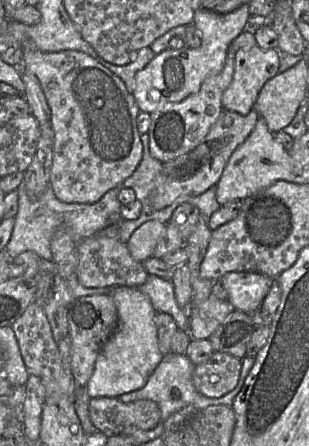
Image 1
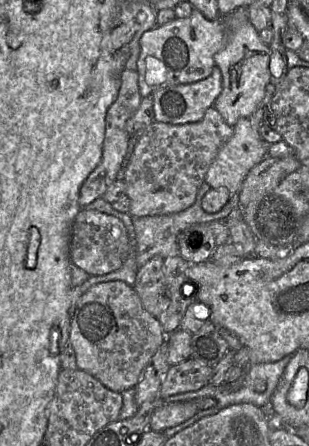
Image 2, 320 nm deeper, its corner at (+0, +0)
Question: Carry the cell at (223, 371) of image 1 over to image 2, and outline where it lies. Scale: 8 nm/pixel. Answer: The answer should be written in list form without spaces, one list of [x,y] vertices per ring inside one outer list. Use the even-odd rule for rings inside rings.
[[[189,358],[171,366],[161,385],[159,396],[169,396],[190,391],[197,391],[210,383],[213,367]]]

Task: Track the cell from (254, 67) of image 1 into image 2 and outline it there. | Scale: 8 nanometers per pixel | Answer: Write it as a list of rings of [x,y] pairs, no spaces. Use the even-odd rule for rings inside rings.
[[[238,8],[226,19],[227,43],[214,55],[215,65],[222,73],[222,91],[214,102],[214,108],[224,121],[233,127],[239,118],[249,118],[262,103],[266,86],[270,81],[270,47],[264,44],[259,32],[250,23],[248,9]]]

